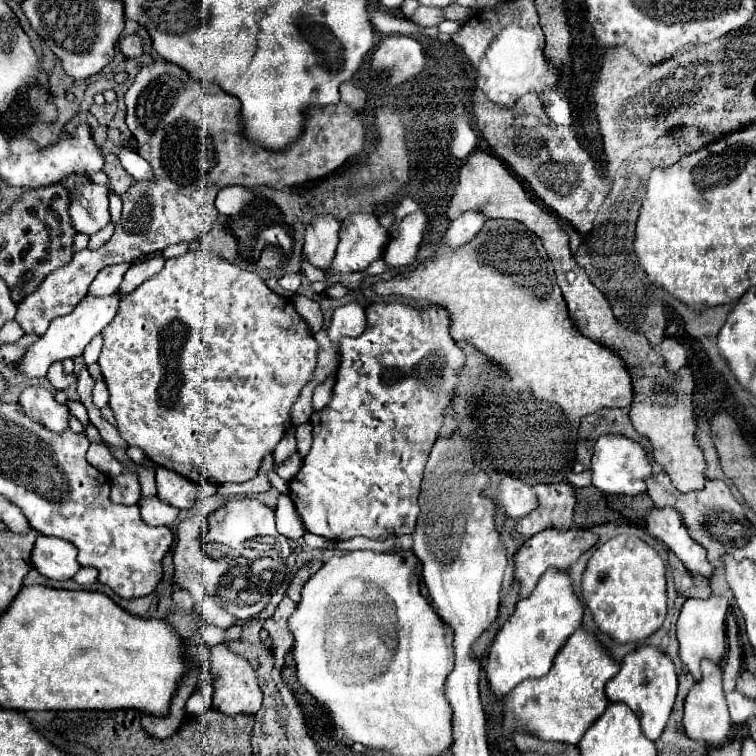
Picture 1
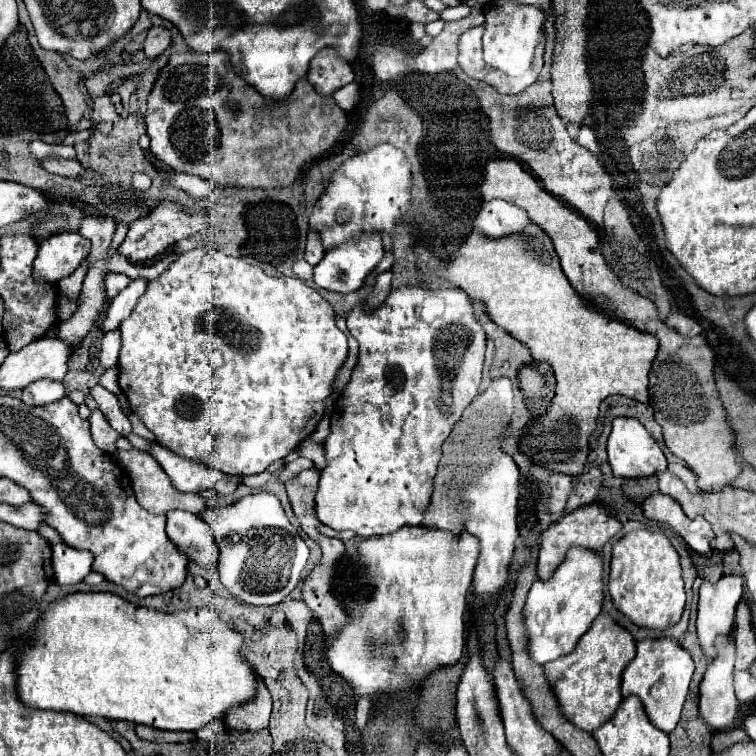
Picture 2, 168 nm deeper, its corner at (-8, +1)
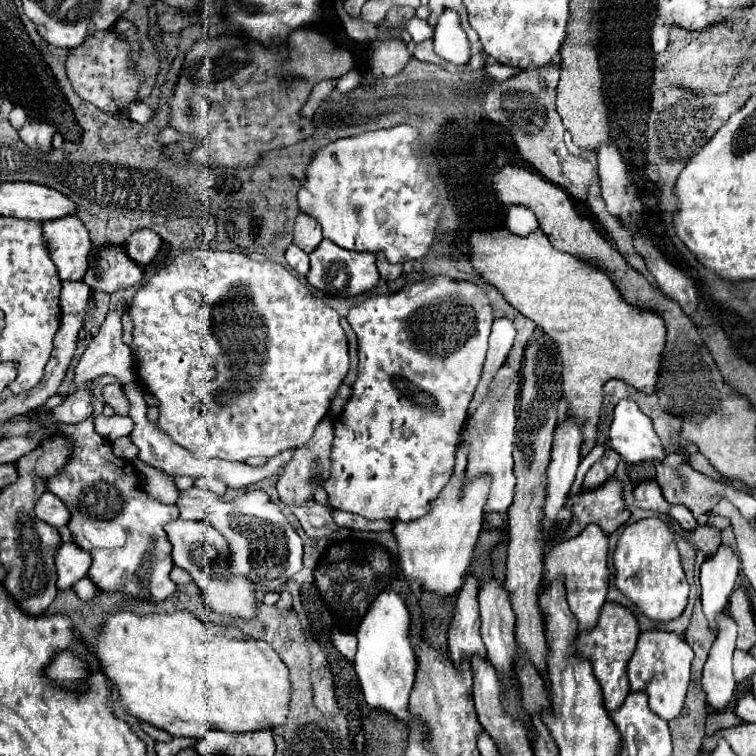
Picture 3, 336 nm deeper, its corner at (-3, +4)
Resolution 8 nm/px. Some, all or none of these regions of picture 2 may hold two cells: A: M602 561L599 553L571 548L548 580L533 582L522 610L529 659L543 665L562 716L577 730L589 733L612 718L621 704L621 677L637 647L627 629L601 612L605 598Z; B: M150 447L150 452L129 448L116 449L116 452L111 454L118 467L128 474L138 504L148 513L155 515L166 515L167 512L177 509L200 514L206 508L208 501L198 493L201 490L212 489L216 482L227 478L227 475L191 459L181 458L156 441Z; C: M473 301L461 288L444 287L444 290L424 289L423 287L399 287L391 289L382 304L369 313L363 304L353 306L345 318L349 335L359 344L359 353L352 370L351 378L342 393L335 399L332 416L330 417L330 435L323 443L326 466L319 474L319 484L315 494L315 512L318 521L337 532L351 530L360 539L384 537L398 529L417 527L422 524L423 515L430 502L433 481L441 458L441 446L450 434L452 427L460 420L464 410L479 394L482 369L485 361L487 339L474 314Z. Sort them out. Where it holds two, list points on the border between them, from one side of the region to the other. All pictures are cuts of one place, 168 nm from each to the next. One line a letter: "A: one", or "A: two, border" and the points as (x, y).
A: two, border (601, 612), (567, 654), (547, 661), (543, 665)
B: two, border (150, 452), (175, 489), (181, 492), (197, 493)
C: one

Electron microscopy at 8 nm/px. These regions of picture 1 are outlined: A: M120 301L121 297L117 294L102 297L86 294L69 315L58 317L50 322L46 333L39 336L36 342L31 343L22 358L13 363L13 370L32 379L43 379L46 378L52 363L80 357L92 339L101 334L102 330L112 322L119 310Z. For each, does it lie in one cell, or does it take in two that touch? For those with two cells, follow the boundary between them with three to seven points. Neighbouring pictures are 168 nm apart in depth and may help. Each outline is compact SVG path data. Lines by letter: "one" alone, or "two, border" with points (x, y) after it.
A: one

